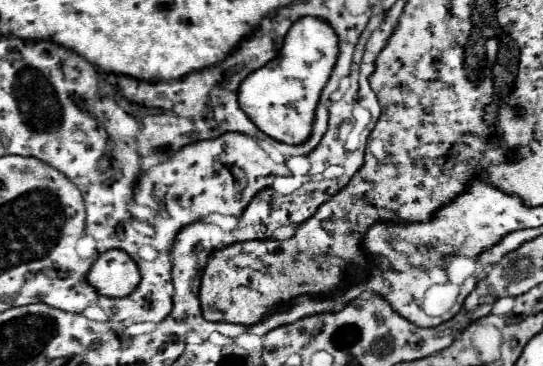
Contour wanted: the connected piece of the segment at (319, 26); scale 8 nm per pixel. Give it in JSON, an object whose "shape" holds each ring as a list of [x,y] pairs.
{"shape":[[[316,17],[298,19],[288,31],[280,55],[242,81],[238,89],[240,109],[268,137],[288,145],[304,143],[312,135],[316,105],[332,73],[336,55],[338,37],[326,21]]]}

